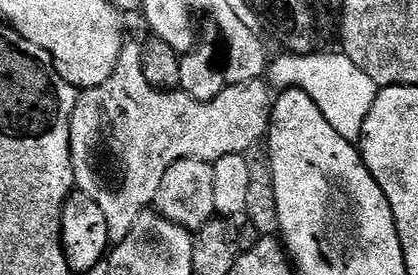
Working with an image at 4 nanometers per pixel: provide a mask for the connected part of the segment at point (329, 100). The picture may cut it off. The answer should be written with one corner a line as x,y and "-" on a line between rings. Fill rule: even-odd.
311,51
307,54
287,54
274,58
268,65
268,81
279,90
303,89
312,95
312,103
324,111
324,119
332,123
333,129
344,139
361,142
364,131
364,119
368,119
368,111
372,111
372,103
376,103
376,95
380,88
356,63
348,59
345,53
318,53
-
278,85
278,86
277,86

